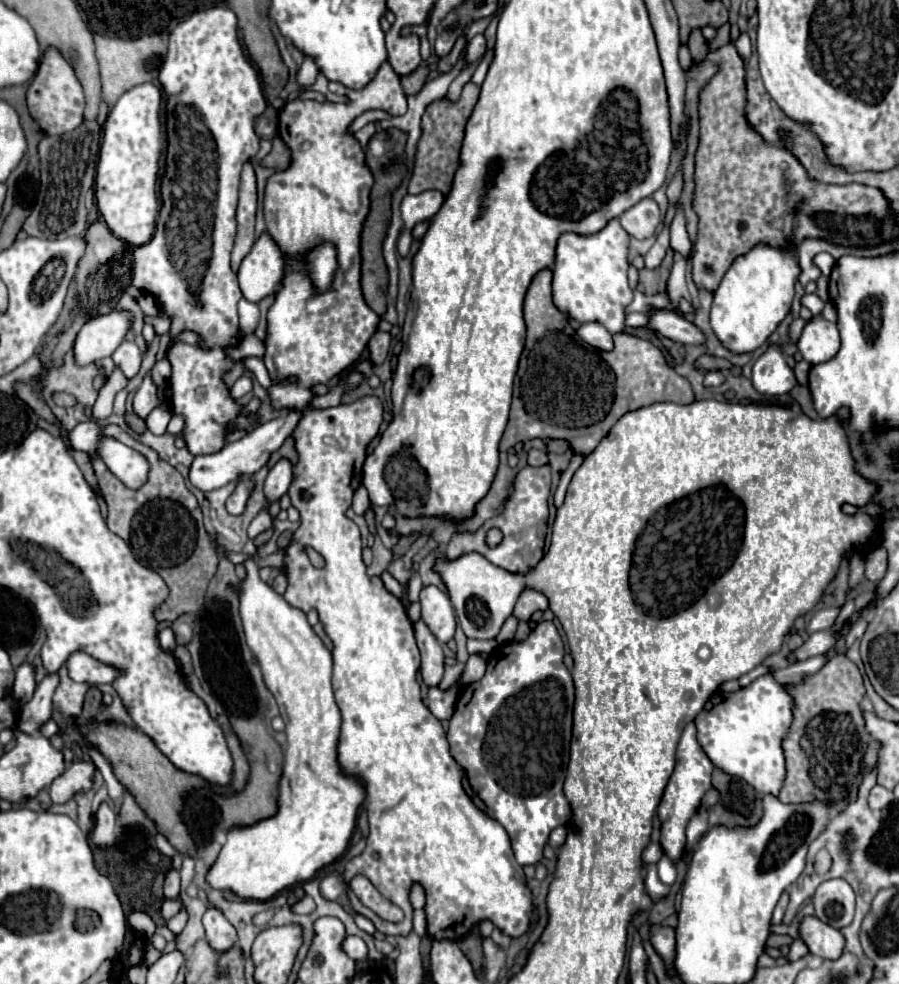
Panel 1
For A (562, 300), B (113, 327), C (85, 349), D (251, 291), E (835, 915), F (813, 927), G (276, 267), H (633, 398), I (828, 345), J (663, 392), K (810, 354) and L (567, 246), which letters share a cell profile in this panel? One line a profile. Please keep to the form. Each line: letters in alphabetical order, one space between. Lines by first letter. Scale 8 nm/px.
A L
B C
D G
E
F
H J
I K

